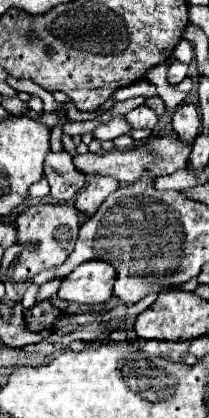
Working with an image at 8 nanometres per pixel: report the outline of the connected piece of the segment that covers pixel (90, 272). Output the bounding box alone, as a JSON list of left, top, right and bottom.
[59,261,115,303]

